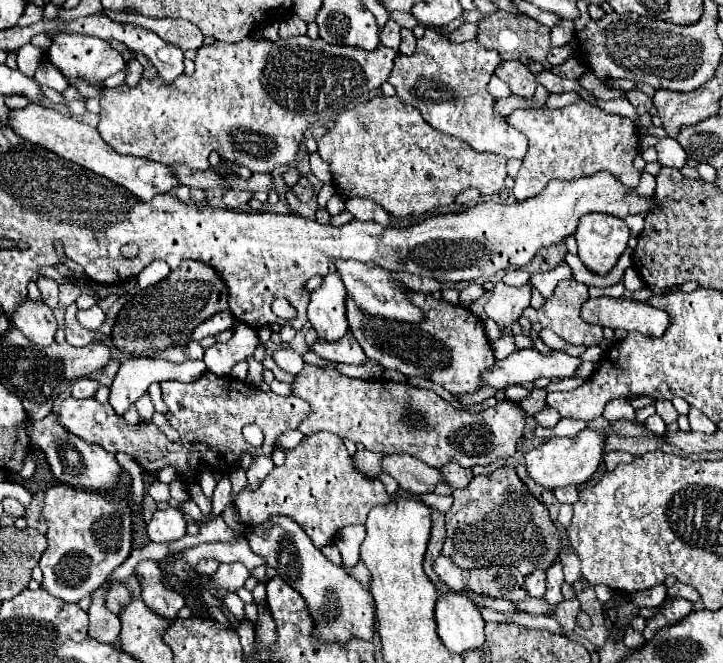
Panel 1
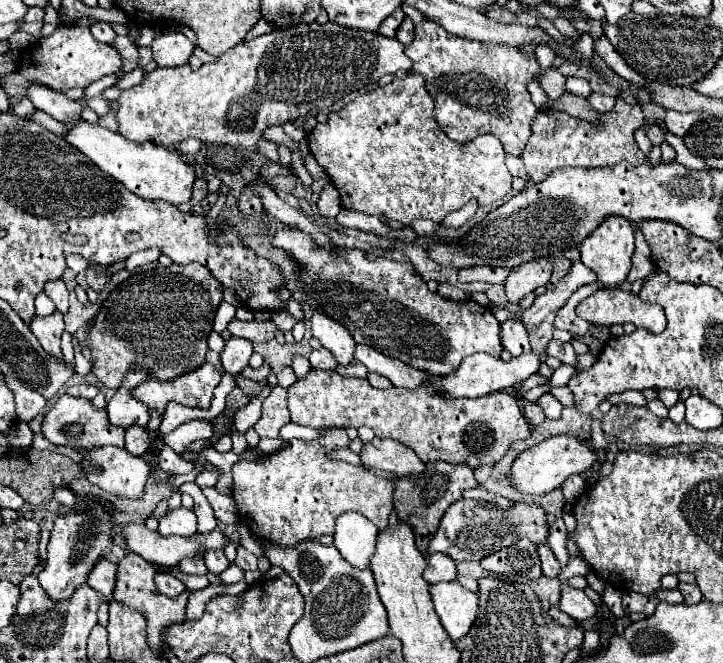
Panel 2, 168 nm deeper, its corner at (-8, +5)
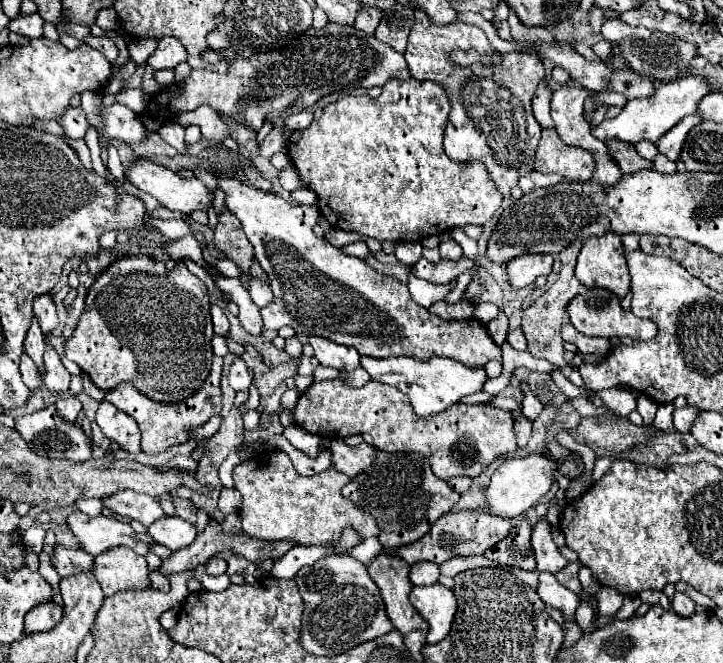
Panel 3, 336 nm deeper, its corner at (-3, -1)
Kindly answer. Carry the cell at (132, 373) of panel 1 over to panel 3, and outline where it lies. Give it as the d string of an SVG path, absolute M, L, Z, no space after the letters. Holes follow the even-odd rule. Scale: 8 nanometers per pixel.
M101 401L97 409L97 425L101 427L103 435L117 443L119 449L129 451L129 453L139 453L141 451L141 433L133 417L127 413L115 409L109 401Z

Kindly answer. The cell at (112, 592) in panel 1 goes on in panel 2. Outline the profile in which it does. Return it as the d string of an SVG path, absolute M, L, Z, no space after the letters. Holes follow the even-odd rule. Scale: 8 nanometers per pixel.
M100 559L92 573L88 575L88 585L96 591L100 591L108 601L112 601L112 589L116 587L116 563L110 563L108 559Z

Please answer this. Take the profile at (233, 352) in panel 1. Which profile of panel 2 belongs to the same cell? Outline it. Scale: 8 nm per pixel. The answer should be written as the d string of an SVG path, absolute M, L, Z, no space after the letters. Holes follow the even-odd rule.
M230 337L224 349L220 351L220 361L224 371L238 375L238 371L242 371L248 365L248 359L252 353L254 353L254 343L250 339Z

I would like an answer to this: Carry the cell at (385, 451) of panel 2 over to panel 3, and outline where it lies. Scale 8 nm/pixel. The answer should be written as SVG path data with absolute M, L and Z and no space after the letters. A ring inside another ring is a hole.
M333 439L331 451L331 467L345 473L347 477L355 477L365 467L371 467L375 459L375 447L361 443L359 447L345 445L343 439Z

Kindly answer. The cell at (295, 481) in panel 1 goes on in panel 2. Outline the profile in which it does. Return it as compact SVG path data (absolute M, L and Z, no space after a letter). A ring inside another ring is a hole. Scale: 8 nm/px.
M318 429L320 437L314 441L300 441L292 439L282 449L278 449L272 455L262 457L260 461L238 461L232 467L234 475L234 487L232 497L238 507L240 521L248 525L248 529L258 539L276 541L280 545L296 545L302 539L314 539L320 535L334 535L334 523L336 517L346 511L358 511L366 515L378 529L384 529L388 525L388 517L392 513L392 495L394 495L394 483L380 479L362 467L354 467L350 463L344 463L340 459L332 459L330 453L336 449L346 449L350 439L344 429Z

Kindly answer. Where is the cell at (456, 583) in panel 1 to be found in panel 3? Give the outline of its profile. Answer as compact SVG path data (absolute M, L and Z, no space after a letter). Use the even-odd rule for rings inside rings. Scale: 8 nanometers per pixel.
M415 563L411 565L409 579L413 585L433 585L439 579L439 565L435 563Z

